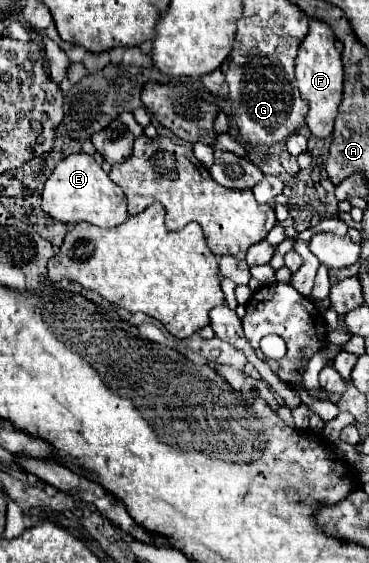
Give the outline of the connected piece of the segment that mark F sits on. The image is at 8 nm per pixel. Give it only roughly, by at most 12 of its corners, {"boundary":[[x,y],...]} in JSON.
{"boundary":[[309,20],[295,58],[307,126],[325,138],[343,96],[341,54],[327,22]]}

